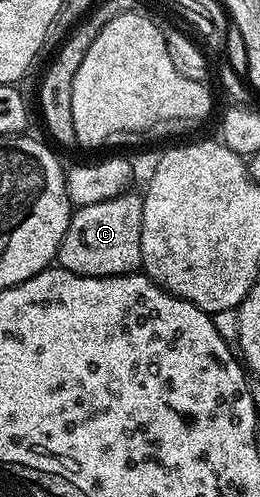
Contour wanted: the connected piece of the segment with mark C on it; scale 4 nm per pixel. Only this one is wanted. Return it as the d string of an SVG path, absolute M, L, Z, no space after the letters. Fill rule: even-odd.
M140 194L117 195L95 205L78 207L70 214L67 233L57 250L56 266L87 277L132 275L141 267L143 203Z

